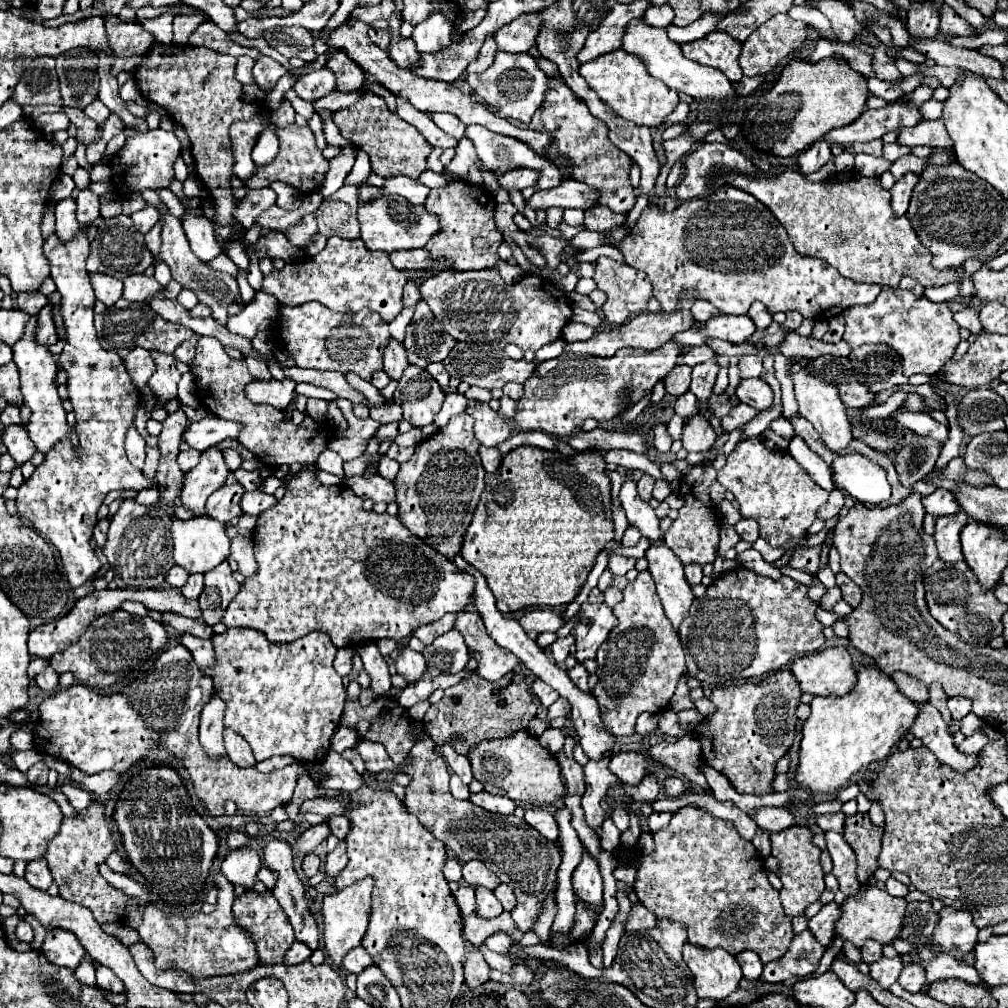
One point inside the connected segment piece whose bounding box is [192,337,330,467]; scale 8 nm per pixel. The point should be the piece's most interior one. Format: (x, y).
(220, 382)

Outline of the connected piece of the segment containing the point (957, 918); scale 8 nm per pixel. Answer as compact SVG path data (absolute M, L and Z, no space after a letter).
M942 907L940 909L940 923L934 931L934 943L942 947L942 951L952 951L958 947L956 957L962 959L964 953L972 951L976 941L978 929L972 923L972 915L962 909Z

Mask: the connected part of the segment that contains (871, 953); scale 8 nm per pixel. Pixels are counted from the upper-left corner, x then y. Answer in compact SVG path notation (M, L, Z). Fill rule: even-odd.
M866 941L864 943L864 947L860 949L862 951L862 959L866 961L866 963L874 963L874 961L878 961L878 959L882 959L884 955L882 955L882 943L878 943L878 941Z

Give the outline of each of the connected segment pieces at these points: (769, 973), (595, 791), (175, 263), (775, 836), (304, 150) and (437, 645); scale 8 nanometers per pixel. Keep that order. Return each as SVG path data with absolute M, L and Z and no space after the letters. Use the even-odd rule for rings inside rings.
M806 929L794 935L790 949L784 957L770 961L764 965L762 979L768 983L782 983L790 977L804 977L818 969L818 961L824 953L824 947L814 939L814 935Z
M606 753L602 759L594 761L588 759L588 763L582 767L584 775L586 775L586 793L582 797L582 809L586 815L586 823L594 829L598 825L602 825L604 821L604 811L600 807L600 801L604 795L608 795L608 791L622 787L622 781L608 771L608 759L610 755Z
M162 211L160 213L160 221L162 221L162 251L158 255L158 259L162 259L170 271L172 271L172 279L178 281L182 287L190 289L196 293L198 301L208 305L212 309L212 319L220 325L226 327L226 321L228 321L228 305L236 299L238 295L238 283L236 283L236 277L228 275L228 273L222 273L222 271L214 271L210 269L206 263L202 263L192 251L190 251L190 245L188 245L188 239L184 235L184 229L182 229L182 223L178 217L174 217L172 213L168 211Z
M788 827L780 833L770 833L772 857L778 859L778 877L782 879L780 899L786 915L798 917L806 911L806 907L818 901L824 891L824 871L820 867L820 849L812 843L812 831L808 827Z
M288 125L288 127L276 129L276 135L280 139L280 153L276 155L276 159L270 165L258 167L256 173L250 179L246 179L244 183L250 189L262 189L262 187L268 187L272 181L284 181L284 183L296 187L302 193L316 191L322 185L322 179L324 179L324 175L328 171L328 161L316 149L314 135L312 135L310 127L300 129L298 125Z
M456 629L448 631L446 635L434 639L430 645L426 645L422 655L426 659L428 673L432 677L442 675L442 673L450 673L450 675L460 673L470 659L466 643Z

